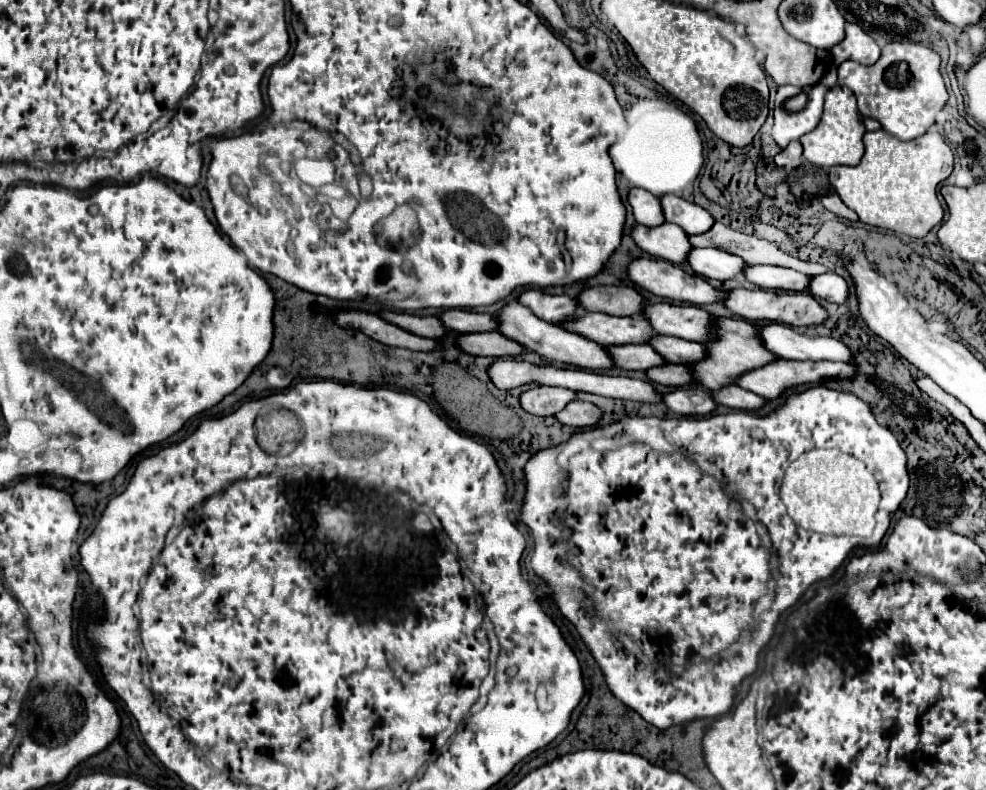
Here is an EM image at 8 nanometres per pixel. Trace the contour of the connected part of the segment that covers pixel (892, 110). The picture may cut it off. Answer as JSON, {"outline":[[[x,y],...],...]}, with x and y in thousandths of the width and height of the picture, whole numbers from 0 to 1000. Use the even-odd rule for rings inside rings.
{"outline":[[[905,53],[895,61],[895,71],[884,84],[856,78],[850,84],[850,106],[860,109],[870,124],[876,149],[886,149],[911,177],[933,175],[949,154],[949,144],[959,134],[961,116],[953,96],[953,71],[931,53]]]}

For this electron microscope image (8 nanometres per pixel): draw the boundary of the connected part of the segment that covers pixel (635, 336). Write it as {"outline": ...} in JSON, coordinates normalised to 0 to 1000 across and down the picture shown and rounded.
{"outline":[[[594,395],[590,403],[586,403],[586,408],[574,410],[576,418],[582,418],[590,425],[598,425],[598,430],[602,433],[611,433],[613,438],[633,438],[633,435],[657,435],[663,428],[663,418],[659,413],[659,408],[651,400],[619,400],[619,397],[602,397],[602,395]]]}

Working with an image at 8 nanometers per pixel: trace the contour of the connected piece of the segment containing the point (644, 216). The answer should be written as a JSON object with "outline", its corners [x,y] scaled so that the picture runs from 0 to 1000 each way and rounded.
{"outline":[[[647,238],[639,241],[637,256],[643,266],[643,276],[647,284],[661,289],[661,286],[671,286],[675,281],[669,251],[655,246],[655,241],[647,241]]]}

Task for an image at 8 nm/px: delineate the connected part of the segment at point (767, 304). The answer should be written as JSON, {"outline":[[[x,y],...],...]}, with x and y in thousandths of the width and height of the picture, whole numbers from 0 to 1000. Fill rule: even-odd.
{"outline":[[[746,365],[740,370],[740,382],[736,382],[736,390],[744,395],[746,400],[761,405],[761,408],[791,408],[797,413],[828,413],[836,410],[840,405],[840,395],[832,387],[832,382],[819,372],[789,372],[789,370],[777,370],[777,367],[757,367]]]}

